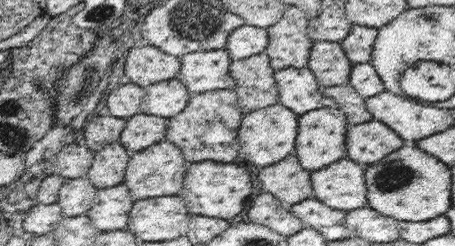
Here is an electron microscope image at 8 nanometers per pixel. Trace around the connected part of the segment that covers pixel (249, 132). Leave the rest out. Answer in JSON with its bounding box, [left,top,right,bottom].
[238,103,299,166]

